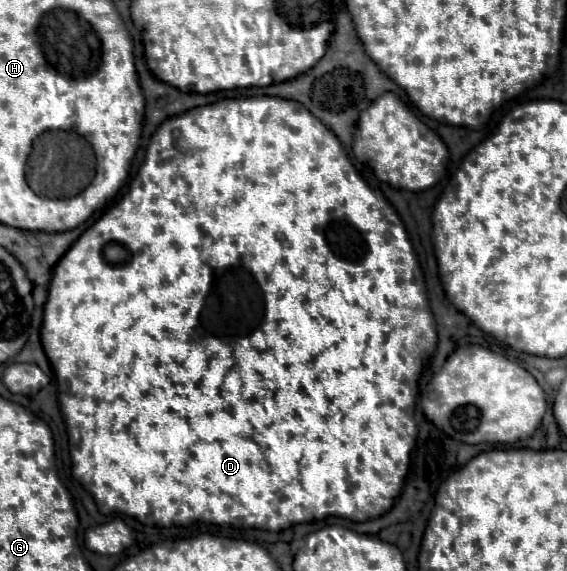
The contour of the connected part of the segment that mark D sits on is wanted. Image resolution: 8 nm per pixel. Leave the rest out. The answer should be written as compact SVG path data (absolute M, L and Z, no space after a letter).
M237 97L223 99L205 106L195 107L183 115L169 117L161 123L161 127L151 137L147 147L145 163L139 169L137 177L131 181L129 193L116 203L99 219L95 221L71 249L63 255L55 265L55 273L49 285L49 297L45 303L45 315L41 325L41 343L49 357L51 367L57 377L59 389L59 407L65 417L71 451L71 475L95 497L95 503L103 515L116 513L124 521L122 515L132 517L147 526L161 528L187 527L191 523L215 523L229 525L234 528L255 528L265 531L283 531L297 523L309 523L315 519L325 519L329 515L345 517L351 521L367 521L381 517L387 513L395 499L401 493L407 469L409 469L409 453L414 448L417 436L417 425L413 419L413 409L418 397L418 380L423 369L430 363L431 356L437 345L435 321L429 311L429 301L425 297L425 283L421 269L417 265L413 247L405 233L405 227L391 207L391 203L383 197L381 191L373 191L361 175L349 163L345 151L341 149L339 139L331 129L327 129L317 117L313 117L301 103L281 97Z

